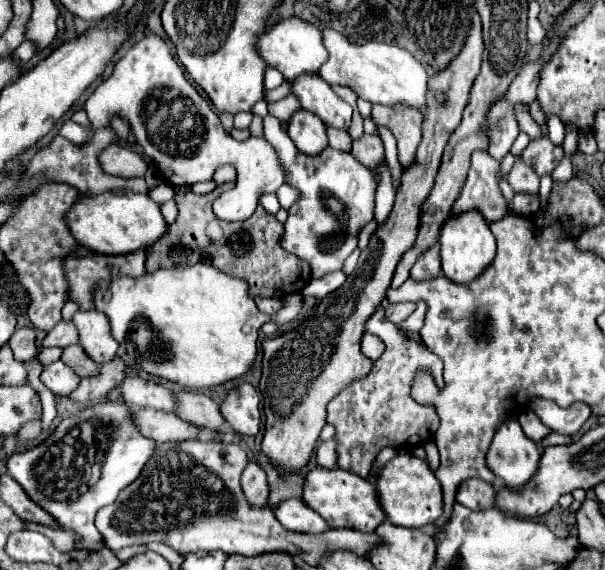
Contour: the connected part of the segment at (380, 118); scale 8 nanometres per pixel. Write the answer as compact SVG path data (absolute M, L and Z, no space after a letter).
M374 104L372 106L372 120L376 124L388 126L390 132L396 136L398 140L398 160L404 166L408 166L408 162L412 162L416 146L420 142L422 136L422 112L404 104L396 104L396 106L382 106L382 104Z

